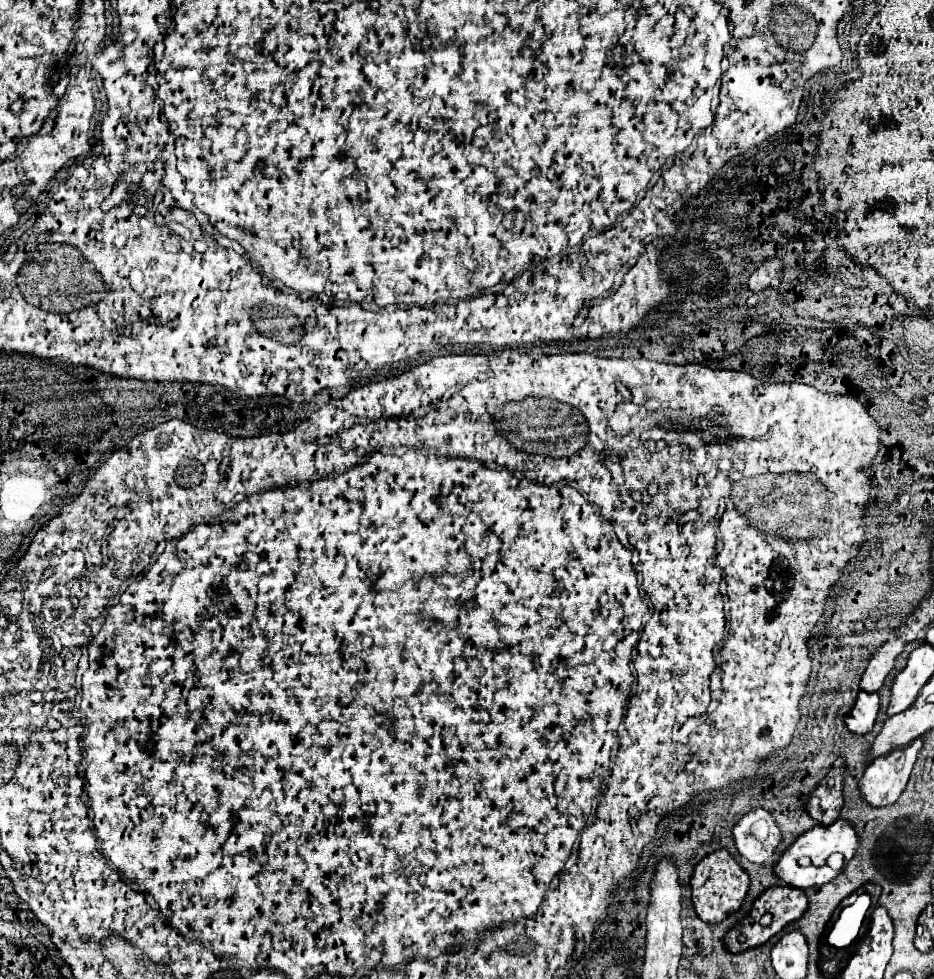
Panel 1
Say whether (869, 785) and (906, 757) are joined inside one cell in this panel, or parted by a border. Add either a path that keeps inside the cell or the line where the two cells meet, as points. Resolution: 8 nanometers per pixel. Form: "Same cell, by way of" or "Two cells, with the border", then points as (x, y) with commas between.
Same cell, by way of (894, 777)

